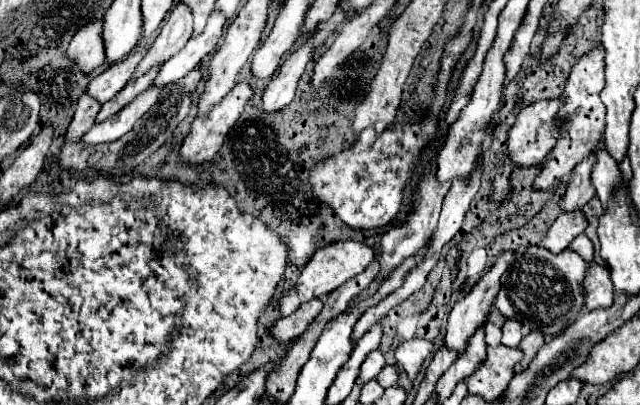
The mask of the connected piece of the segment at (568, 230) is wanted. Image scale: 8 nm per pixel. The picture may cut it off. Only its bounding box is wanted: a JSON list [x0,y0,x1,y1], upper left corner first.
[542,211,588,253]

